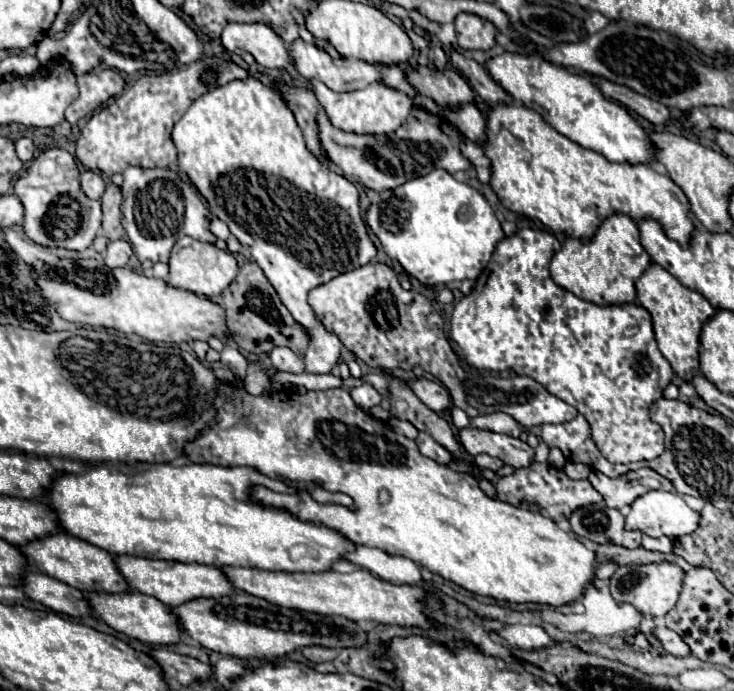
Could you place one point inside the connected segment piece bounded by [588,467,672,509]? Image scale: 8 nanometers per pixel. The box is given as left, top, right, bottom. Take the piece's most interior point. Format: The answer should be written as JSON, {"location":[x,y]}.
{"location":[621,491]}

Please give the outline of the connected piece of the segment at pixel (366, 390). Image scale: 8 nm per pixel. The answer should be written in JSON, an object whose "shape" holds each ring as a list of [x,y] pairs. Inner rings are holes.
{"shape":[[[362,383],[362,385],[358,385],[358,387],[352,387],[348,393],[352,395],[354,403],[356,403],[358,407],[362,407],[364,411],[372,409],[374,405],[380,405],[380,401],[382,401],[380,393],[378,393],[370,383]]]}

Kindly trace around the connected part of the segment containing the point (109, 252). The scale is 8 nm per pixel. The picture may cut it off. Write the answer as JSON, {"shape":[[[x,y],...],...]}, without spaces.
{"shape":[[[124,239],[110,241],[108,249],[106,249],[106,255],[104,255],[104,263],[112,269],[114,267],[126,267],[130,255],[132,255],[132,247],[130,247],[128,241],[124,241]]]}

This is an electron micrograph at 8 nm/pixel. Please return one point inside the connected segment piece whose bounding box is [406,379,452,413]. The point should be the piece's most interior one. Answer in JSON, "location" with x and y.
{"location":[433,395]}

